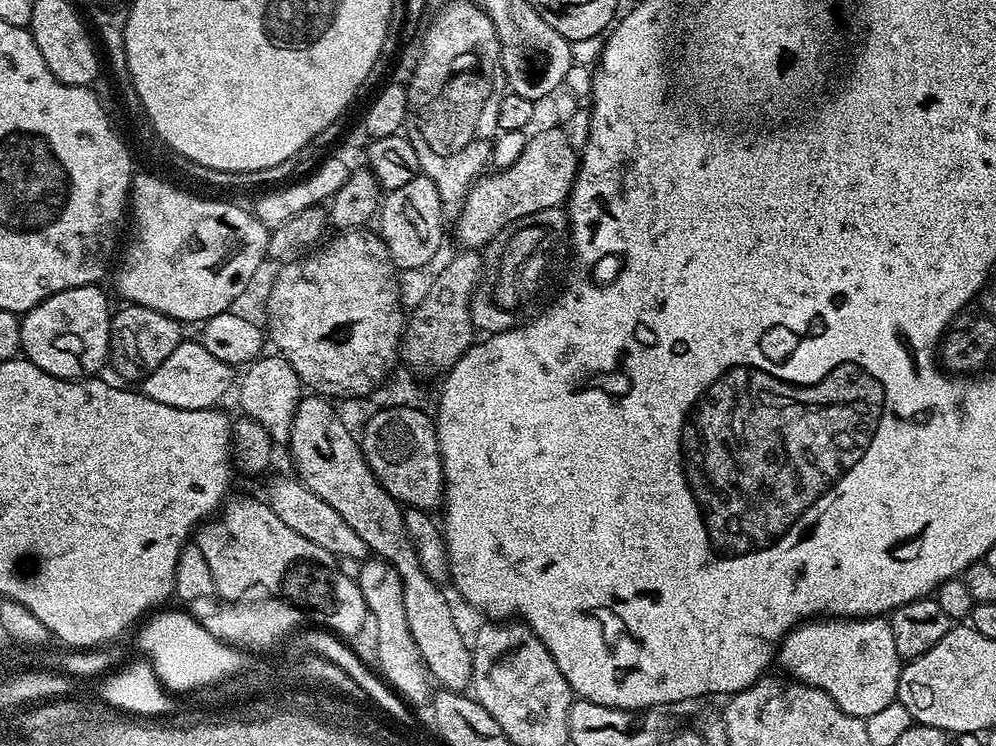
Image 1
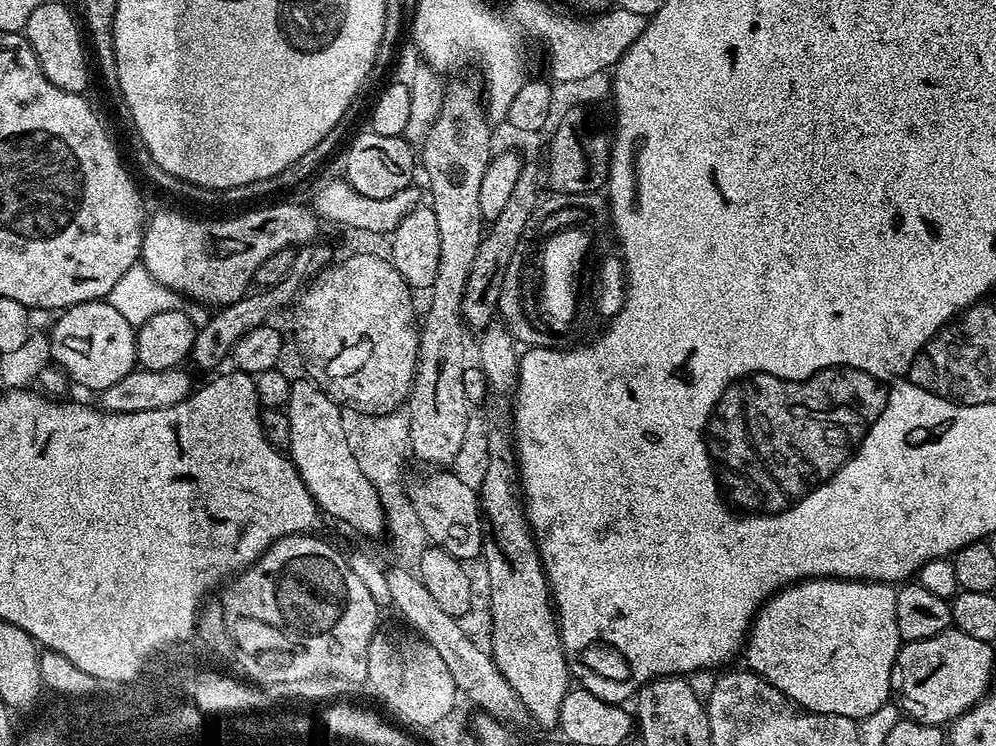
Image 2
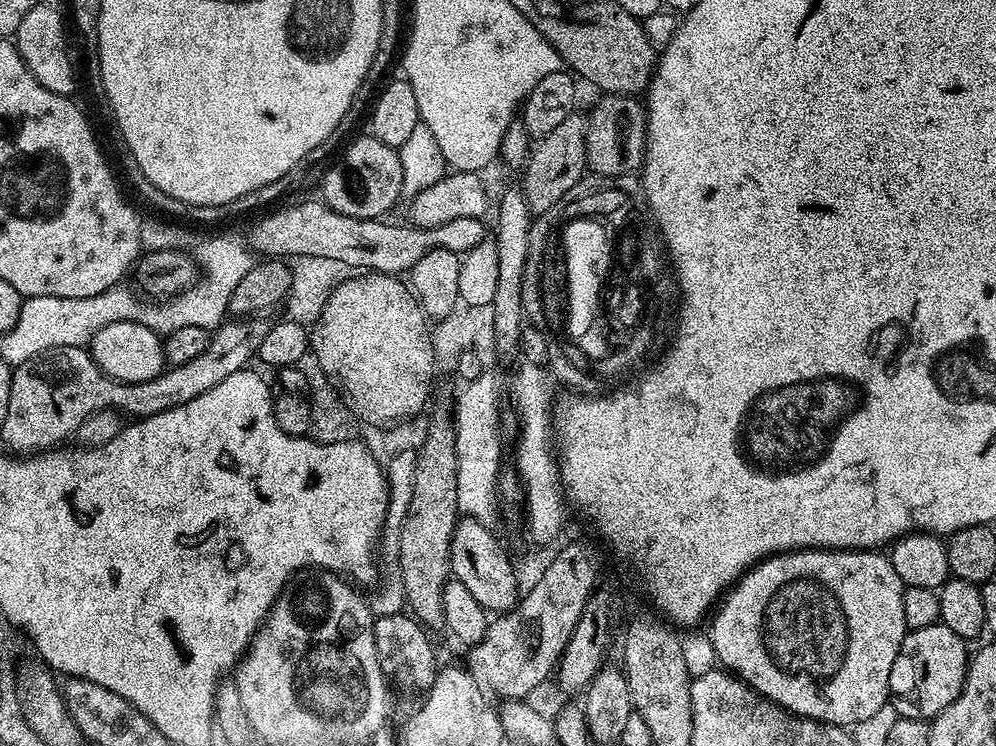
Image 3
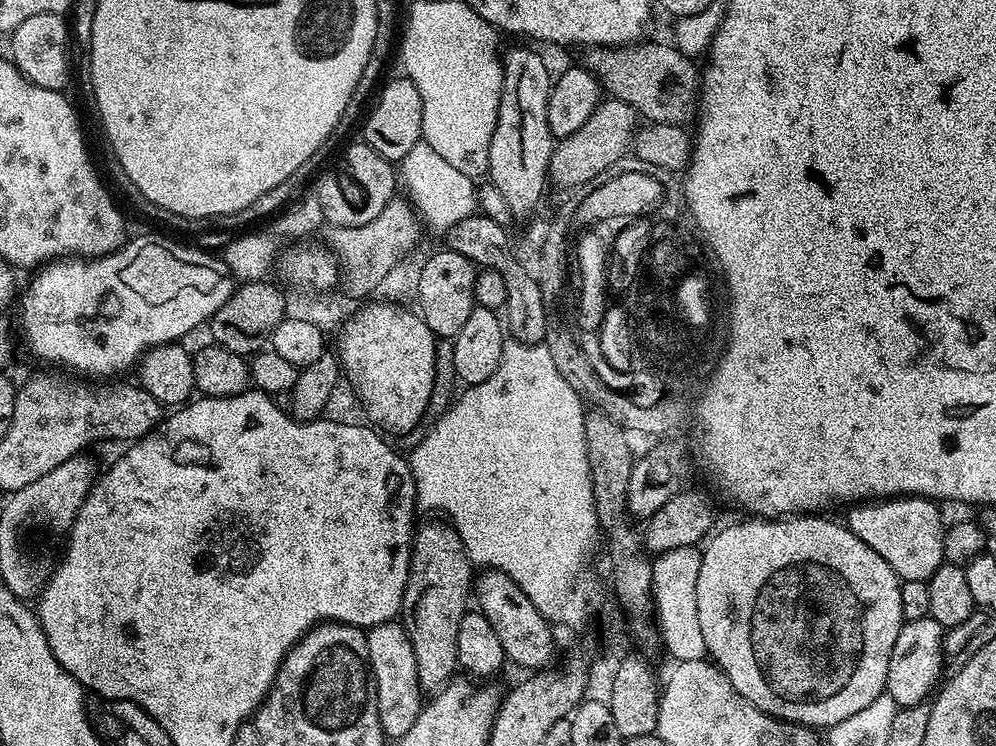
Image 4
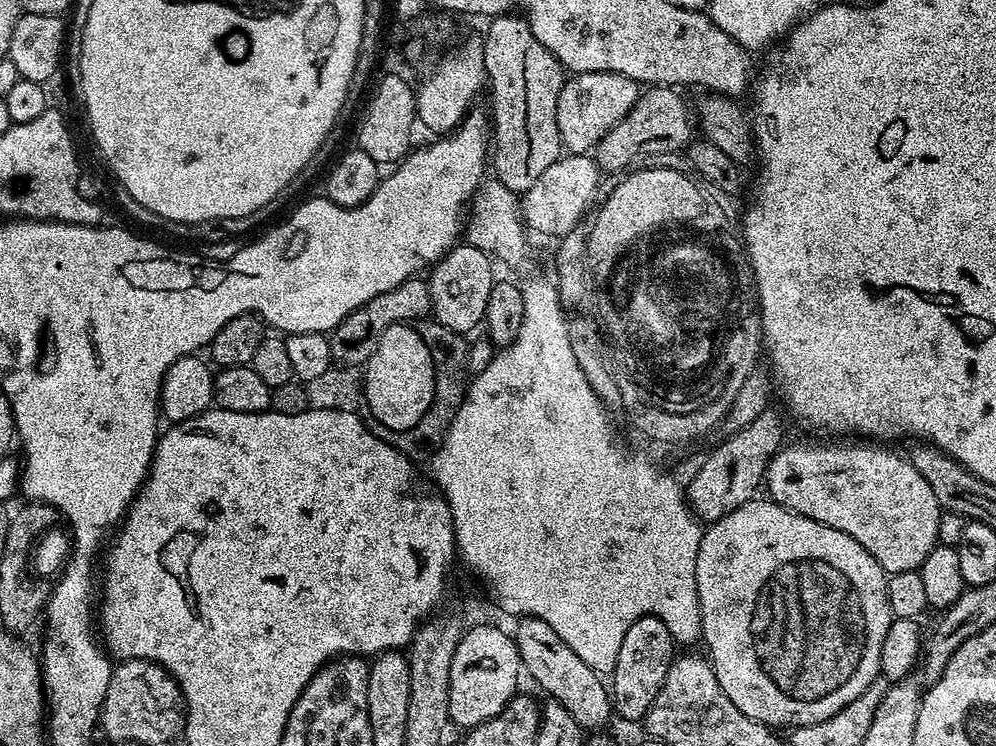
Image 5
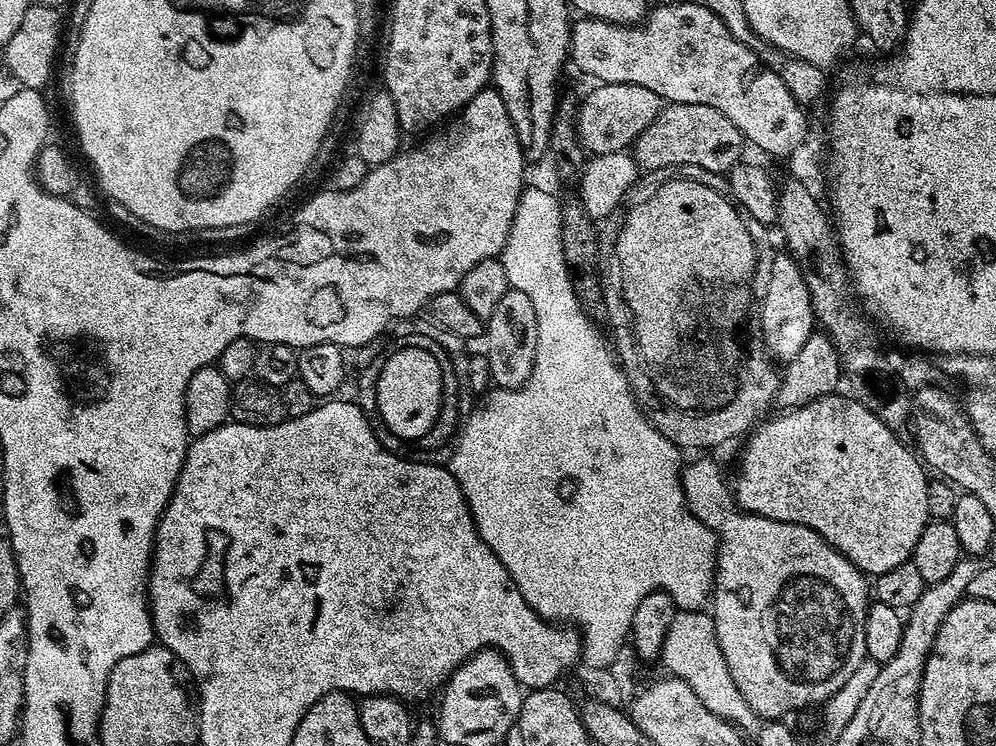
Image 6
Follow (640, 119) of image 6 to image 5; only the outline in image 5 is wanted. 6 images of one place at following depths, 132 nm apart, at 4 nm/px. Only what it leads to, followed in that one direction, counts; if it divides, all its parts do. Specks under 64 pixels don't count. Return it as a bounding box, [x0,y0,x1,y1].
[558,72,642,154]

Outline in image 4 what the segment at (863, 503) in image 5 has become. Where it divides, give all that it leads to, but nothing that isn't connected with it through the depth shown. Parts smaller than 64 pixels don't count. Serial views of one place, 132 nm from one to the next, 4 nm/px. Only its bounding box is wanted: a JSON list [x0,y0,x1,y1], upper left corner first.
[846,496,946,580]

